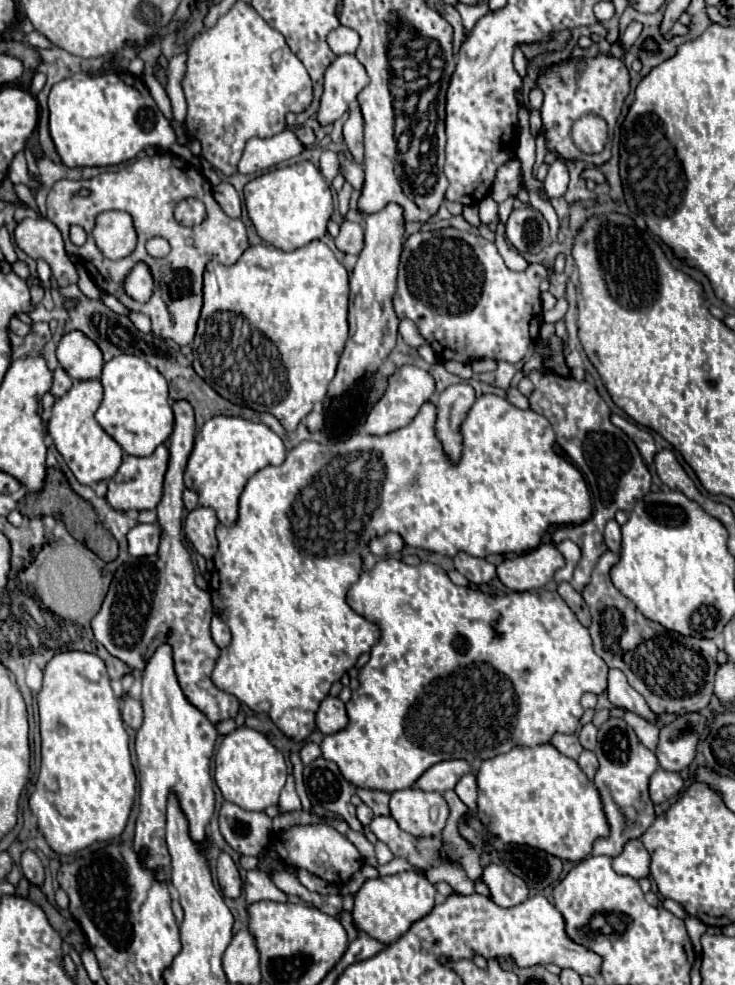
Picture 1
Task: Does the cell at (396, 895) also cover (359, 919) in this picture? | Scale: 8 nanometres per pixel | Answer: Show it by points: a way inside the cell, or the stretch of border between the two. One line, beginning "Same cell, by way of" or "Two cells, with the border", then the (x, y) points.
Same cell, by way of (362, 904)

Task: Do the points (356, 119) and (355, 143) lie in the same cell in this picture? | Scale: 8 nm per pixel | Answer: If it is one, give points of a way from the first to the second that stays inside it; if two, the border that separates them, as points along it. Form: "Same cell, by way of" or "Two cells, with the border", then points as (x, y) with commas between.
Same cell, by way of (353, 131)

